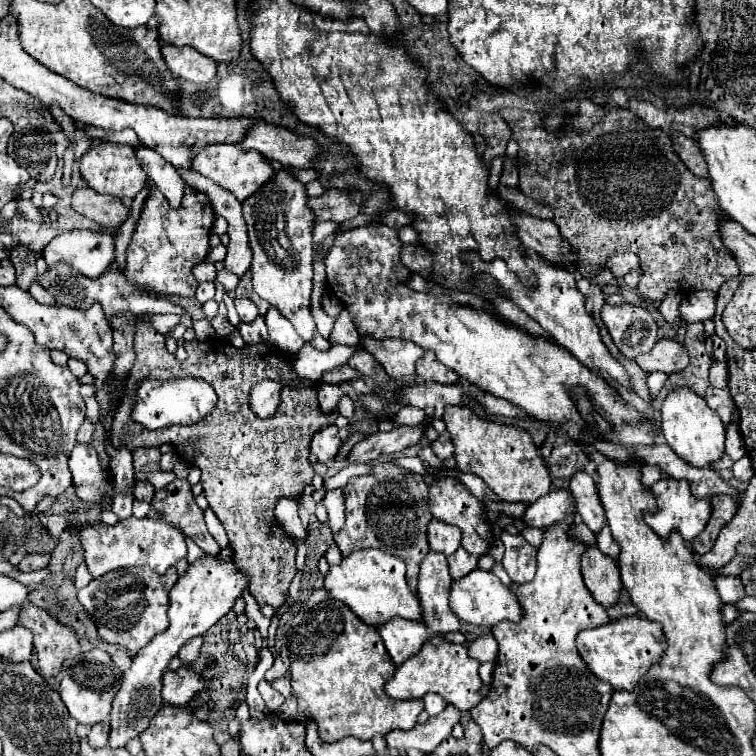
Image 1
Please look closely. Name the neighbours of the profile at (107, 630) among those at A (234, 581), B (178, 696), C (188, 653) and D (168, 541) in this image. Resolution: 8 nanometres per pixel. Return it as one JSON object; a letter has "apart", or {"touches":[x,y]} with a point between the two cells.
{"A":{"touches":[167,615]},"B":"apart","C":"apart","D":{"touches":[137,565]}}

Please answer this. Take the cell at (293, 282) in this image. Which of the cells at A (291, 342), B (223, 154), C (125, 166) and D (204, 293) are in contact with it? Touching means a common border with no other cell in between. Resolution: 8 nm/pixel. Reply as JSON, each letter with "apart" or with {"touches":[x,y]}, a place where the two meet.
{"A":{"touches":[290,323]},"B":{"touches":[261,187]},"C":"apart","D":"apart"}

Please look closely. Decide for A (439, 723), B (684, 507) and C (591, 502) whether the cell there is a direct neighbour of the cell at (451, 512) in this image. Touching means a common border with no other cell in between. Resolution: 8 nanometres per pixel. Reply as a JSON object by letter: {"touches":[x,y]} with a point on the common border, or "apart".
{"A":"apart","B":"apart","C":"apart"}

